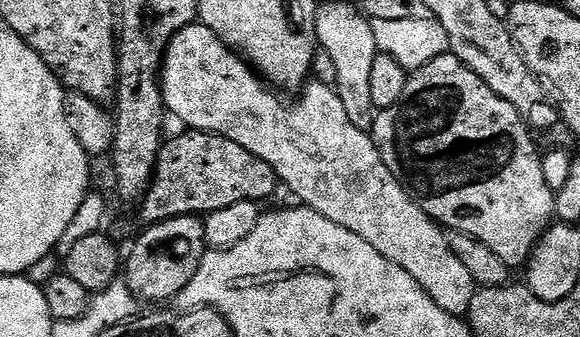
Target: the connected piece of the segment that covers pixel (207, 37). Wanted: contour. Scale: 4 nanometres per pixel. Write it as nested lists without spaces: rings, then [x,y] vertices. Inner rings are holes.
[[[198,21],[190,23],[171,39],[167,54],[163,56],[161,82],[164,108],[170,114],[172,111],[184,123],[184,128],[209,131],[229,141],[237,141],[241,149],[249,149],[253,157],[261,157],[261,161],[269,164],[278,182],[282,186],[284,183],[299,198],[296,200],[302,206],[312,207],[321,213],[321,217],[329,217],[333,225],[349,229],[349,233],[357,233],[357,237],[369,241],[381,257],[389,257],[393,265],[401,265],[401,269],[405,269],[409,277],[413,277],[413,281],[417,281],[417,285],[421,285],[421,289],[425,289],[425,293],[445,309],[445,313],[463,317],[470,312],[477,285],[457,253],[453,253],[448,232],[429,218],[399,184],[397,177],[389,173],[374,138],[349,121],[349,113],[345,113],[341,106],[341,97],[334,86],[308,82],[298,92],[296,103],[283,104],[278,99],[280,96],[256,74],[238,51],[224,45],[213,29]]]

